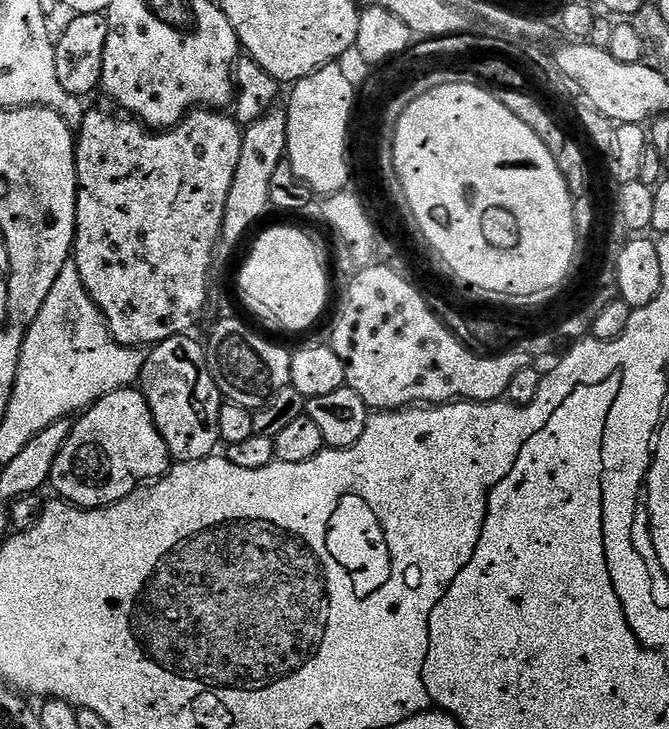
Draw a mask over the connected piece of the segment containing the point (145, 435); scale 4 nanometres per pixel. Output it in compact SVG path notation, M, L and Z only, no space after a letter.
M139 387L116 388L89 408L92 409L88 413L85 411L79 417L80 421L77 419L73 423L70 438L66 438L66 446L62 446L54 462L50 484L51 487L56 487L55 495L59 499L74 504L77 508L109 508L137 488L155 482L168 473L168 447L162 434L158 434L150 406Z

